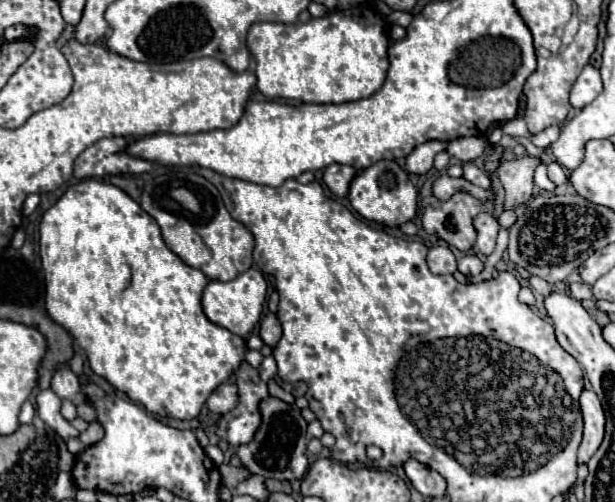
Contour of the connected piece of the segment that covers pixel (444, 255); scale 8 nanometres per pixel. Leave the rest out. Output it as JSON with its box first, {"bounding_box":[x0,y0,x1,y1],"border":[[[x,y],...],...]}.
{"bounding_box":[427,247,457,275],"border":[[[431,247],[427,265],[433,275],[453,275],[457,271],[457,259],[449,247]]]}

